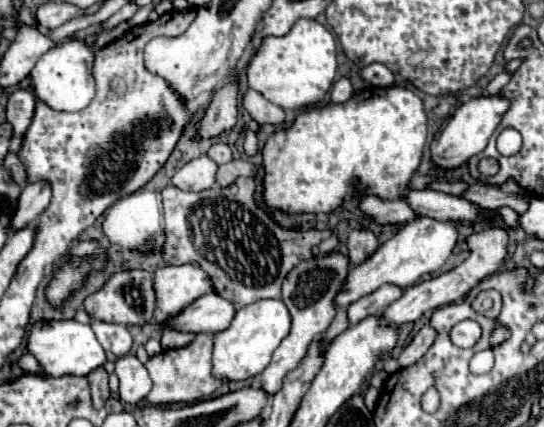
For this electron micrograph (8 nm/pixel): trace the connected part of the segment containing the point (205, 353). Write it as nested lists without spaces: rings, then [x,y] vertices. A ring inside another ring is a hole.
[[[197,334],[197,338],[189,346],[171,348],[171,350],[165,350],[165,352],[149,358],[145,368],[153,380],[153,388],[147,394],[147,400],[151,404],[177,404],[177,402],[193,404],[193,402],[213,396],[225,384],[225,380],[215,378],[211,372],[211,368],[213,368],[211,350],[213,350],[213,336]]]

